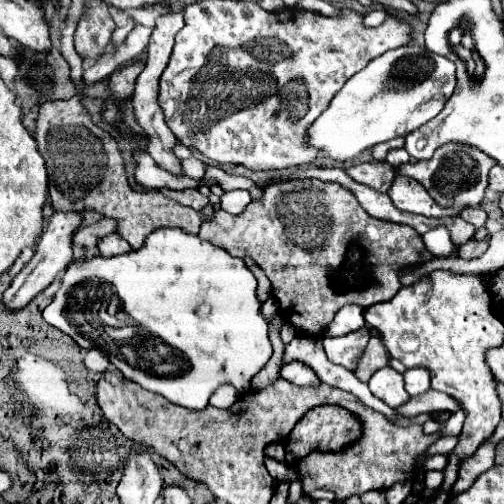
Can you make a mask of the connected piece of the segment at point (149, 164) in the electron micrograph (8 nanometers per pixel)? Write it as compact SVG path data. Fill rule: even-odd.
M138 149L132 153L134 161L138 163L136 171L134 171L134 181L136 185L144 187L144 189L152 189L152 191L160 191L164 187L168 189L185 189L185 188L198 188L200 185L210 187L213 184L219 184L216 179L190 179L187 176L176 177L170 175L168 171L164 171L160 165L156 165L156 161L144 151Z

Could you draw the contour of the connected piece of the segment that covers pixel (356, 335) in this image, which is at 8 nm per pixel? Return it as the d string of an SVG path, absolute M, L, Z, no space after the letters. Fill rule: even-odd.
M360 327L358 331L352 331L342 337L324 337L322 345L324 345L328 361L342 365L348 371L354 371L360 355L364 353L368 339L370 339L370 329Z

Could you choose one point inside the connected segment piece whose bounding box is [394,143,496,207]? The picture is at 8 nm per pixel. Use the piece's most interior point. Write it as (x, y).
(456, 174)

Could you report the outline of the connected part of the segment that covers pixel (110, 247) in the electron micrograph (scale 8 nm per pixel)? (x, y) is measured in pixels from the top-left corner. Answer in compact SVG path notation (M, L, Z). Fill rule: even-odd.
M118 233L114 235L106 235L102 241L100 241L100 251L104 257L112 257L112 255L122 255L122 253L128 253L128 251L134 251L126 239L120 239Z

